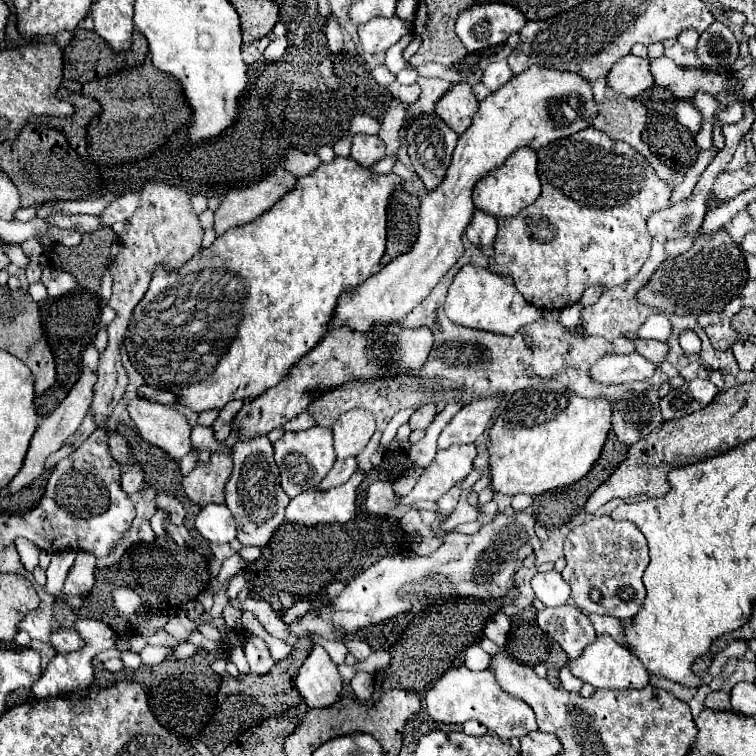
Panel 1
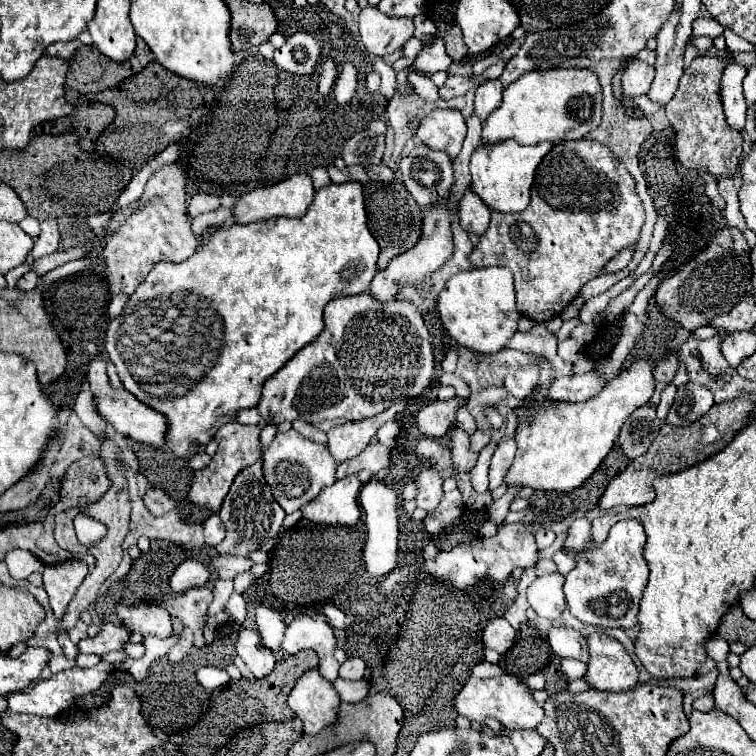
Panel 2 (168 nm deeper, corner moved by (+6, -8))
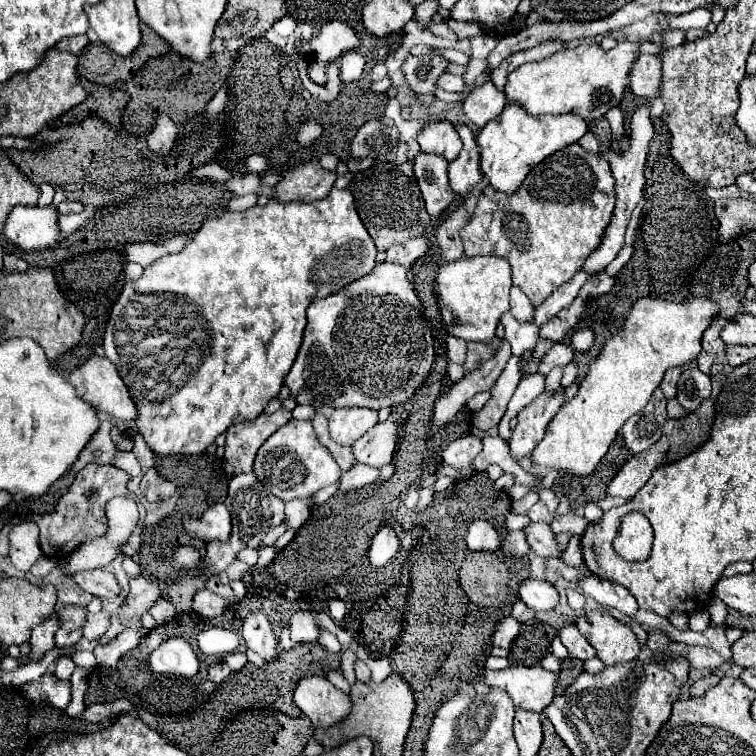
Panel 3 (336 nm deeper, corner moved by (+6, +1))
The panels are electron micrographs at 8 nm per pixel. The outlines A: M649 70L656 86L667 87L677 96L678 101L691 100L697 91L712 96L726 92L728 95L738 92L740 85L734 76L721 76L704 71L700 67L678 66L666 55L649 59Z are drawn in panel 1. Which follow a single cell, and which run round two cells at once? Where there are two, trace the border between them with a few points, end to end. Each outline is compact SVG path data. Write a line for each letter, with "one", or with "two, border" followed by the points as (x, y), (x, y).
A: one

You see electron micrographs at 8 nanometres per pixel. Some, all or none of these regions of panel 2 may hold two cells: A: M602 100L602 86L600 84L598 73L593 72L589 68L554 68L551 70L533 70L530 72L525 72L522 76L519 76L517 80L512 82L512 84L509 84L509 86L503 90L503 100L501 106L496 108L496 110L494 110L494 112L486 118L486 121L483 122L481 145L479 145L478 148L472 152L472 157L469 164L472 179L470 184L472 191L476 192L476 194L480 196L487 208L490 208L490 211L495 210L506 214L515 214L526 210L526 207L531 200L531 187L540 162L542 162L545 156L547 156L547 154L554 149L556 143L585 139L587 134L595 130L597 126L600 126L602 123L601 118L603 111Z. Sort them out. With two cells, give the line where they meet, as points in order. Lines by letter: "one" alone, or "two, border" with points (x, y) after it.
A: two, border (481, 143), (504, 138), (512, 138), (523, 144), (535, 144), (546, 140), (555, 143)

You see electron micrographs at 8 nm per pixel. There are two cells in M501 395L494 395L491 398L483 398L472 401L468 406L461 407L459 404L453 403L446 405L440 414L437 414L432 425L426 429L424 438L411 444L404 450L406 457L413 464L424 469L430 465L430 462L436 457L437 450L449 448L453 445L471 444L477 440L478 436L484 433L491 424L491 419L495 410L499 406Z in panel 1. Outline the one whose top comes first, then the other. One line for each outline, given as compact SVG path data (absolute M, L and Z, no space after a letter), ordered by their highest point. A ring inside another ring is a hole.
M494 395L461 407L440 433L437 447L443 449L453 445L474 443L478 436L481 436L490 426L490 420L500 401L501 395Z
M456 403L446 405L442 412L436 415L432 425L426 429L424 438L416 442L416 444L410 443L410 446L404 450L404 454L413 464L422 469L430 465L430 462L436 457L437 450L439 450L437 440L440 433L460 409L461 406Z

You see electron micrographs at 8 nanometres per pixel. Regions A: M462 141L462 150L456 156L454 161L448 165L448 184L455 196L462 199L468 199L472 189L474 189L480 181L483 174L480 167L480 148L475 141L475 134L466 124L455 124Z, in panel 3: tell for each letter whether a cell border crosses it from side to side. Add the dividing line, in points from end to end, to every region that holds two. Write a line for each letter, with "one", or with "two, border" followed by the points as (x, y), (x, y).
A: one

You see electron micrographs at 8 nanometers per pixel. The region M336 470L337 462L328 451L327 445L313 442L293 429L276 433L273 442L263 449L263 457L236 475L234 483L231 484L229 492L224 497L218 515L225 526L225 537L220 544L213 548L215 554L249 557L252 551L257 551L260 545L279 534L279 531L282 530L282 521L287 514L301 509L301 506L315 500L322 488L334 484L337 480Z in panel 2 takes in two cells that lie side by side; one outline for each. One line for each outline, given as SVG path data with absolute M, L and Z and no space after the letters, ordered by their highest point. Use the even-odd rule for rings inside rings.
M293 429L276 433L273 442L263 449L262 459L263 475L271 488L274 501L287 514L315 500L322 488L331 486L337 480L337 462L327 445L313 442Z
M262 458L258 459L257 463L240 471L222 501L218 515L225 526L225 537L213 548L217 555L230 554L249 557L252 551L257 551L260 545L274 538L282 530L282 521L287 513L274 501L271 488L263 475L262 461Z

